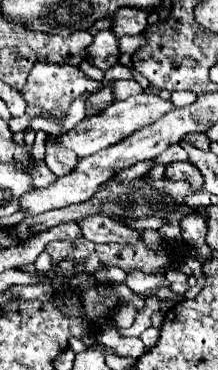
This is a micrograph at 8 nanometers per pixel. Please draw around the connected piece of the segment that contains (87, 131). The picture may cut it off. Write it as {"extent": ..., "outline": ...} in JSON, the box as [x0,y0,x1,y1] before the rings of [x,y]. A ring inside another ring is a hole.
{"extent":[46,93,174,157],"outline":[[[140,93],[140,95],[134,95],[134,97],[128,97],[126,101],[118,101],[118,103],[112,103],[106,111],[102,111],[100,115],[94,115],[90,119],[84,119],[80,121],[74,129],[70,131],[64,131],[60,135],[52,135],[52,139],[46,139],[46,141],[56,141],[60,145],[64,145],[66,149],[74,151],[78,157],[88,157],[90,153],[96,153],[104,147],[110,147],[114,143],[118,143],[120,139],[128,137],[130,133],[134,133],[136,129],[148,125],[150,121],[156,121],[160,119],[162,115],[166,115],[168,111],[172,111],[174,105],[170,101],[164,101],[160,99],[158,95],[146,95],[146,93]]]}

